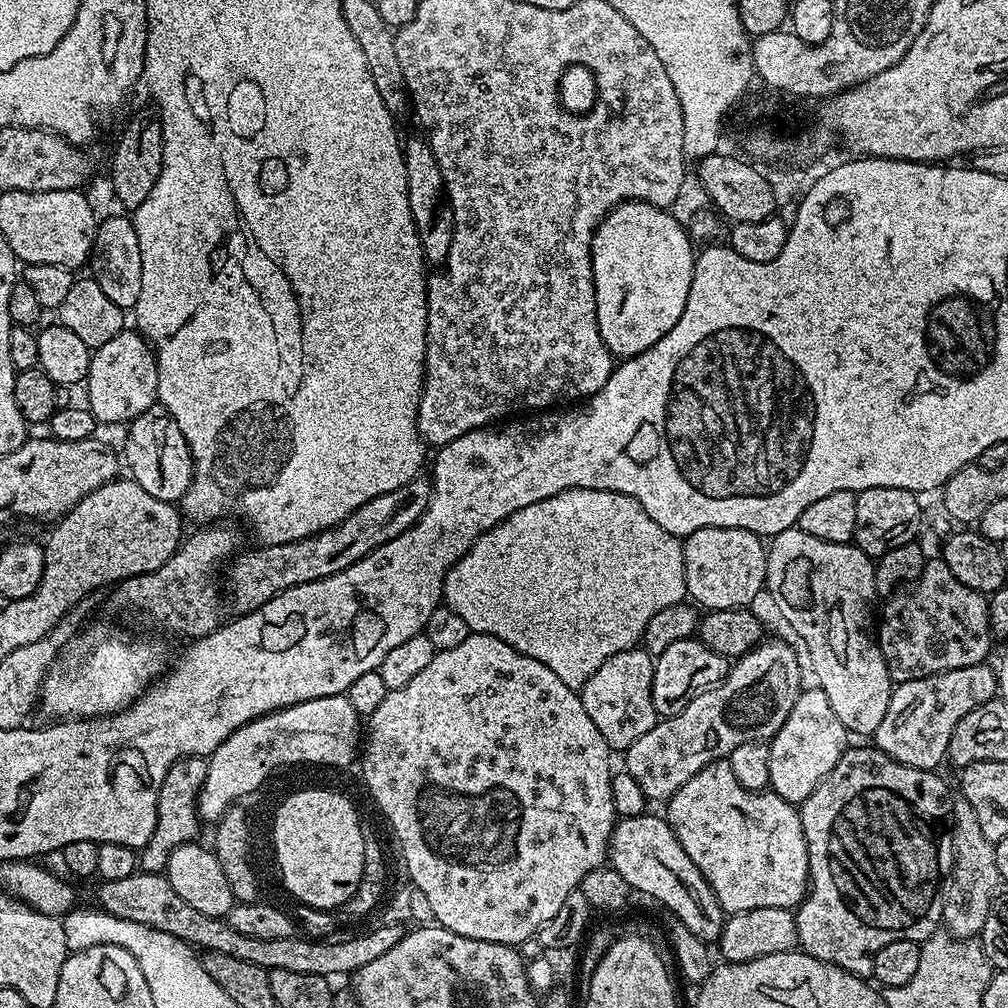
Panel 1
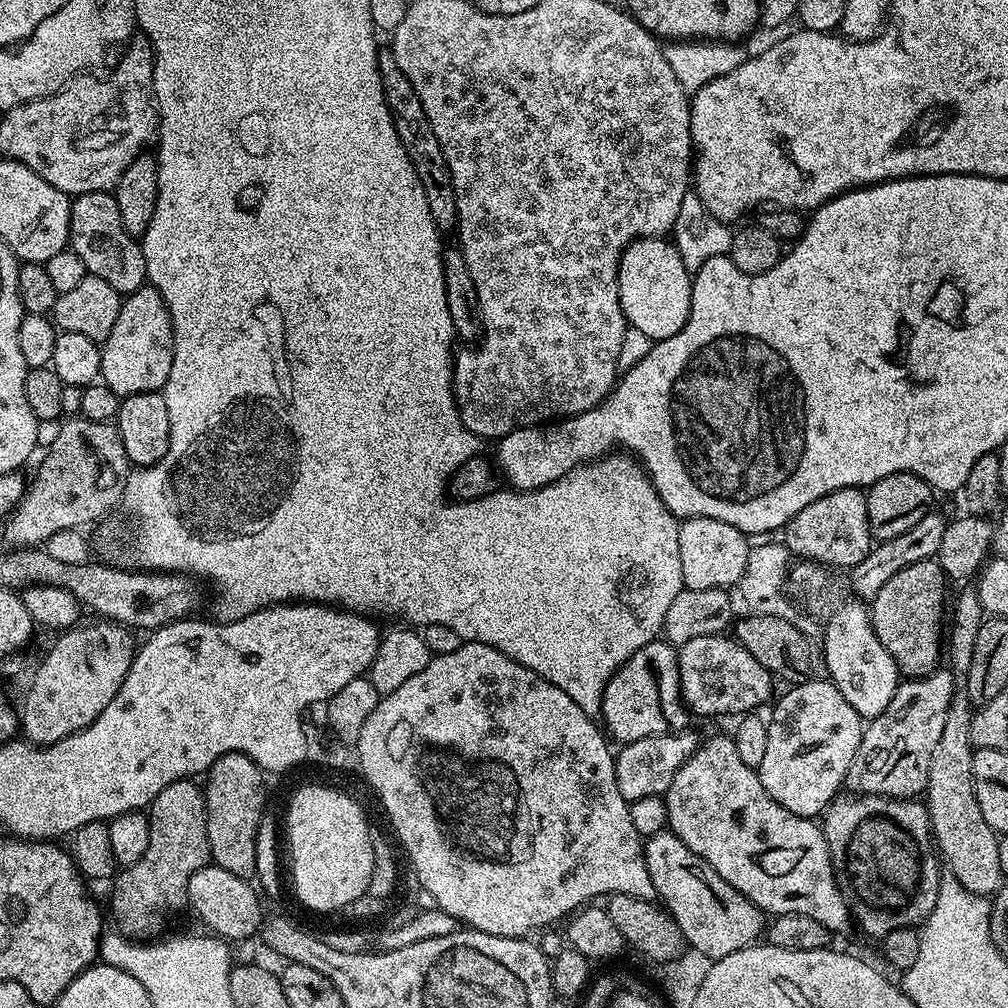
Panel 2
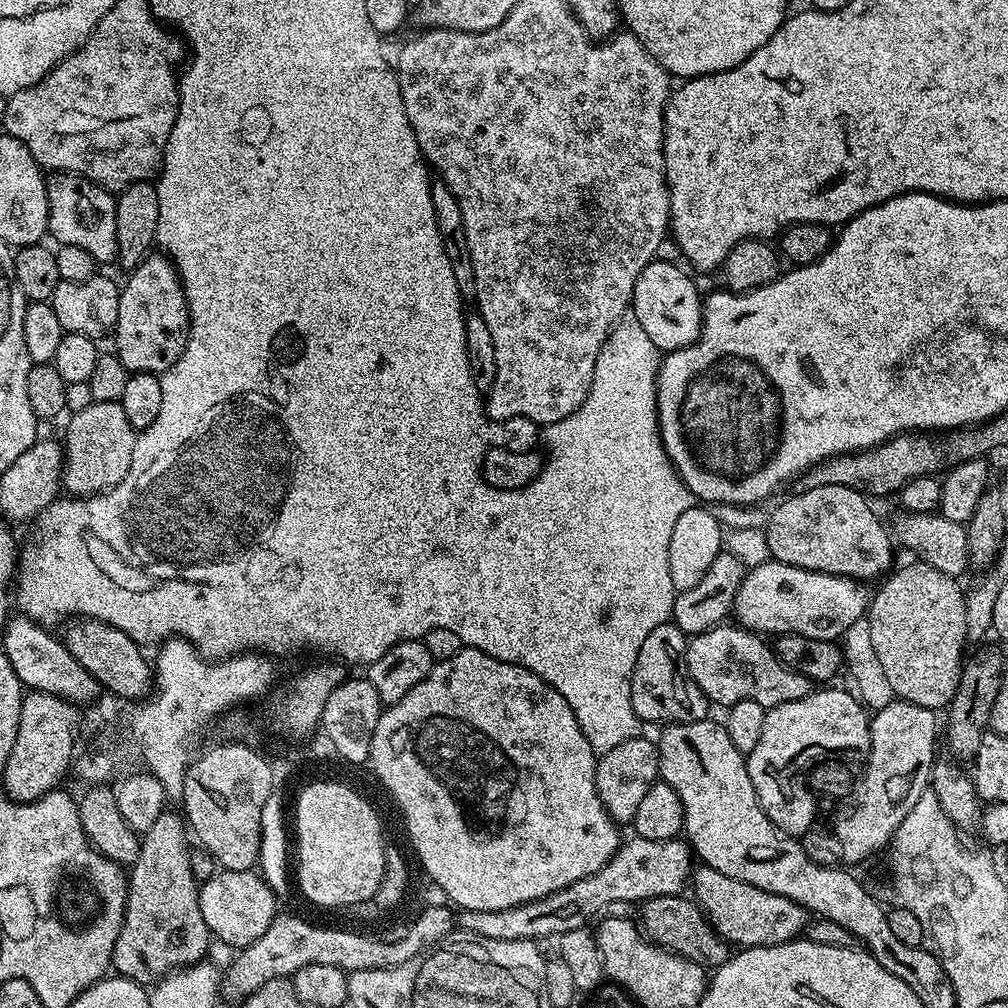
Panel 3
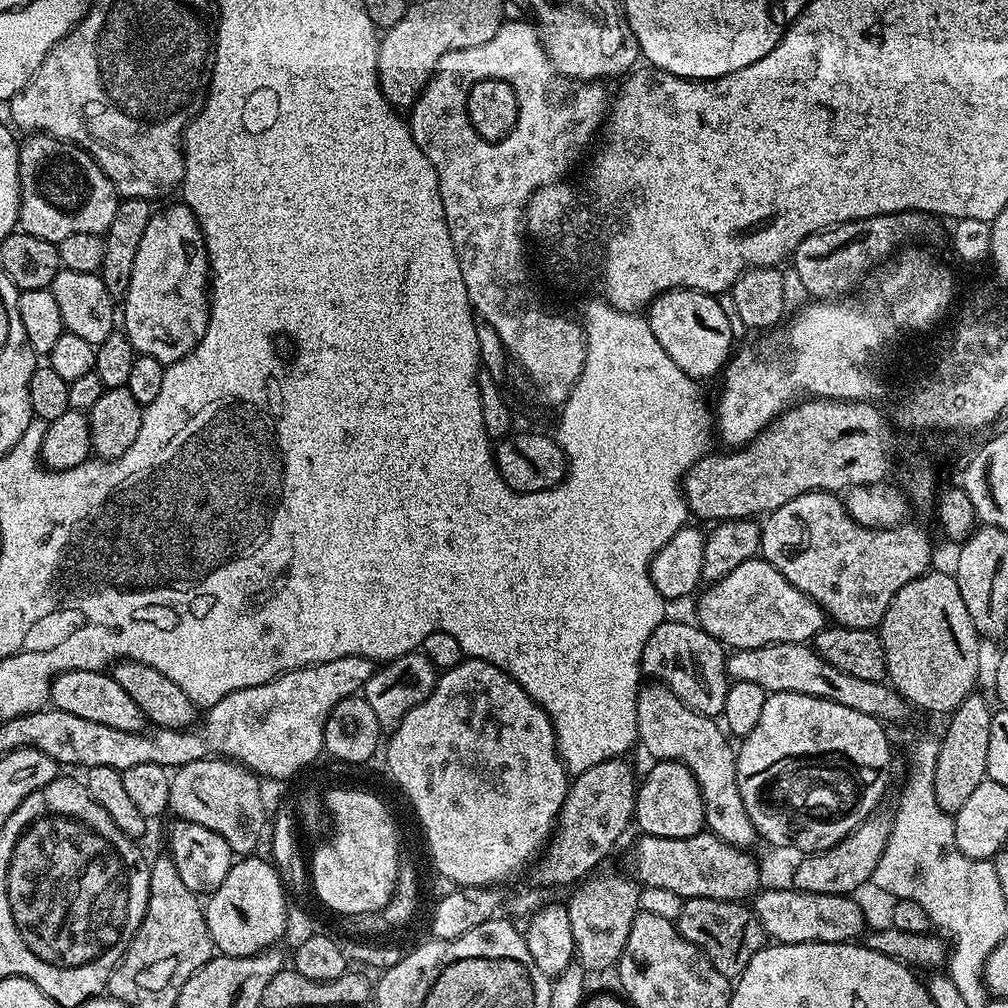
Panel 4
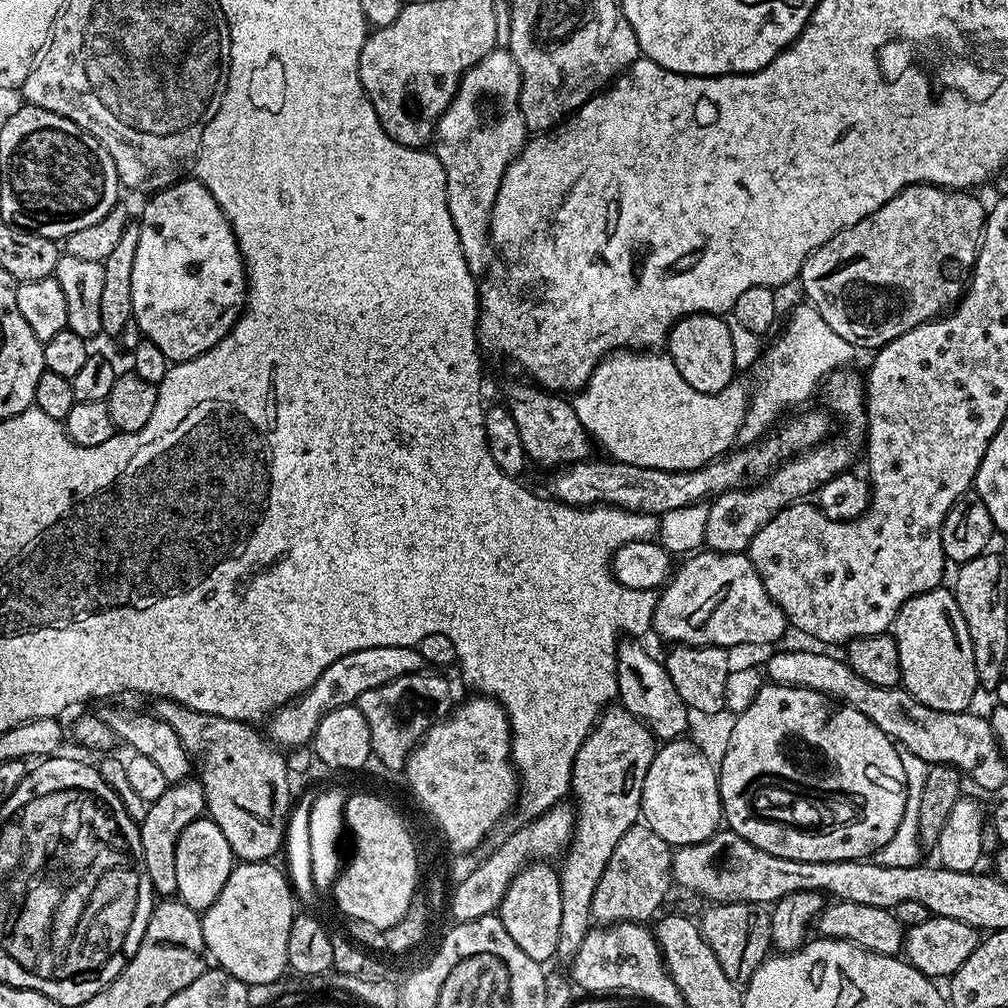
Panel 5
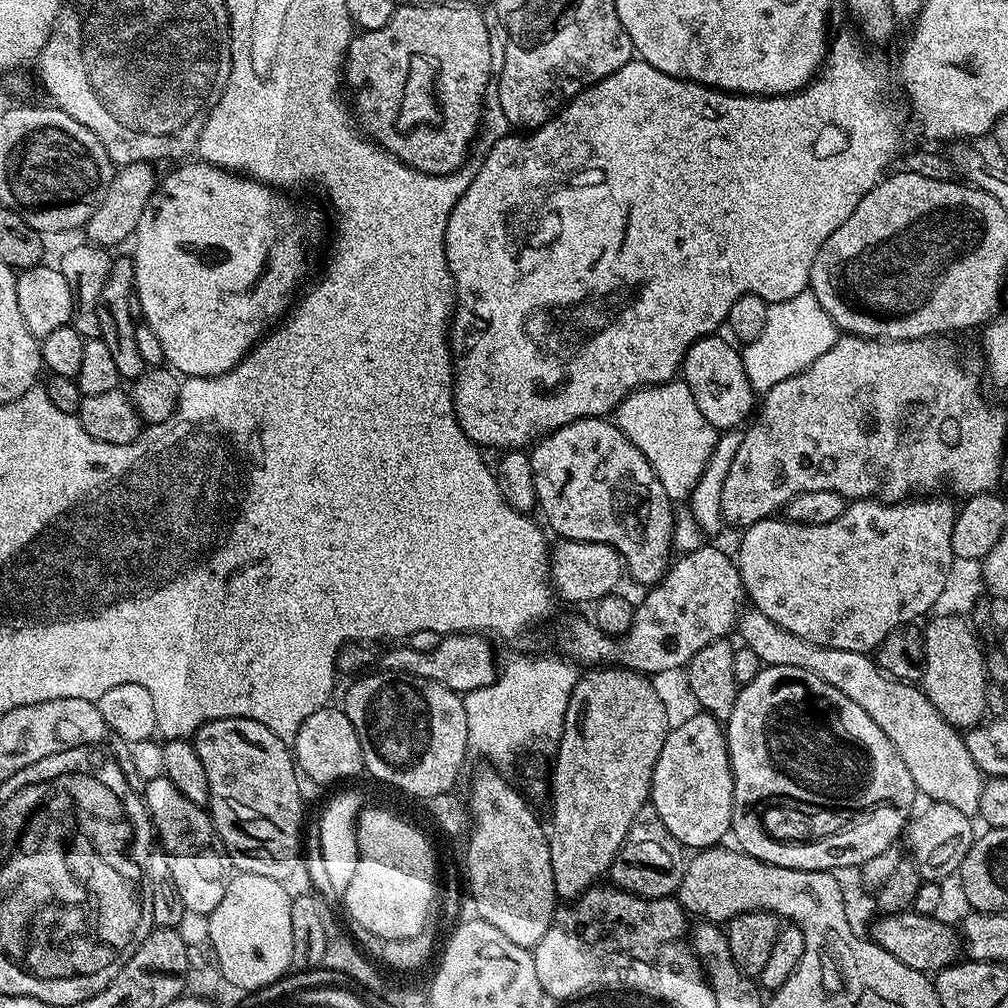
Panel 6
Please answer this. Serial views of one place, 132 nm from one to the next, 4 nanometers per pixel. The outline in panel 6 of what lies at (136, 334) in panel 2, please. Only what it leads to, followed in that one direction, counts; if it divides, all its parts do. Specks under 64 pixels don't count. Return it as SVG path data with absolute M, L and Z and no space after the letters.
M184 162L173 167L176 169L165 180L163 177L157 183L156 191L148 199L138 218L138 226L134 233L134 241L136 240L134 295L141 303L143 323L148 324L150 330L154 330L154 334L158 334L158 342L162 342L165 361L181 377L221 376L234 366L238 366L241 360L268 335L270 329L281 323L282 317L289 311L290 305L297 295L296 287L300 283L302 283L301 285L305 283L304 275L308 272L308 243L312 240L312 224L302 213L288 212L287 198L280 193L283 191L277 190L273 185L264 184L261 180L254 180L251 176L227 172L224 168L216 168L212 164L188 163L192 162Z

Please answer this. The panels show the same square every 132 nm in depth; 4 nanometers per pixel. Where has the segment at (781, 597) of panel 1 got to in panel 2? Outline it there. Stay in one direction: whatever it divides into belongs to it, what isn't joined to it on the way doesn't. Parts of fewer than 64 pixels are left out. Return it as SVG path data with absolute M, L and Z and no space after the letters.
M799 561L789 569L788 584L790 590L792 586L795 594L793 594L793 597L801 603L805 611L822 623L824 634L822 659L826 662L829 679L842 696L846 698L850 706L854 707L854 710L862 718L869 720L880 714L890 704L890 699L894 696L894 690L900 683L899 668L886 648L882 646L882 642L878 641L877 635L874 634L867 605L857 599L856 593L852 591L845 579L843 581L837 576L839 576L837 573L823 564Z

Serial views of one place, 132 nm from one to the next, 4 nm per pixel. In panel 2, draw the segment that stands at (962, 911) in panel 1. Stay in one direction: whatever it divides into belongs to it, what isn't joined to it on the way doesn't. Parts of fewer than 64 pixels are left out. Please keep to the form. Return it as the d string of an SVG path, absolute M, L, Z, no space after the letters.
M957 687L950 702L950 710L946 710L946 723L942 726L942 738L938 738L938 746L934 746L934 754L930 758L926 807L932 823L934 843L947 871L966 890L979 896L991 897L1002 887L1002 877L998 866L998 834L990 826L986 826L986 818L982 818L982 810L978 806L978 798L974 790L974 778L972 777L974 749L970 742L970 722L973 711L974 705L967 696L966 688Z

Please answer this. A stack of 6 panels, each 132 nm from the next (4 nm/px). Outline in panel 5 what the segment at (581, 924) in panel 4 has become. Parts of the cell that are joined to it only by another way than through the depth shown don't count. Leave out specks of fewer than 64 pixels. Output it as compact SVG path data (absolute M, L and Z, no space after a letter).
M638 822L630 826L630 830L622 834L618 846L614 846L614 854L610 854L610 862L606 862L602 878L598 878L592 903L593 921L600 926L651 921L661 911L659 908L663 906L668 891L674 888L673 851L673 845L658 838L647 824Z

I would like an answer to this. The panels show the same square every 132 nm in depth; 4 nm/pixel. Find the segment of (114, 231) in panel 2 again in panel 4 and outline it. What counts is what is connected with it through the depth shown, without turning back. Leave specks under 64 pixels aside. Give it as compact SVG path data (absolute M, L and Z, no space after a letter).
M34 132L23 137L20 144L20 223L19 231L34 234L46 242L57 245L70 234L94 234L104 236L118 203L116 187L106 178L106 174L94 162L94 158L76 144L67 144L44 132Z

